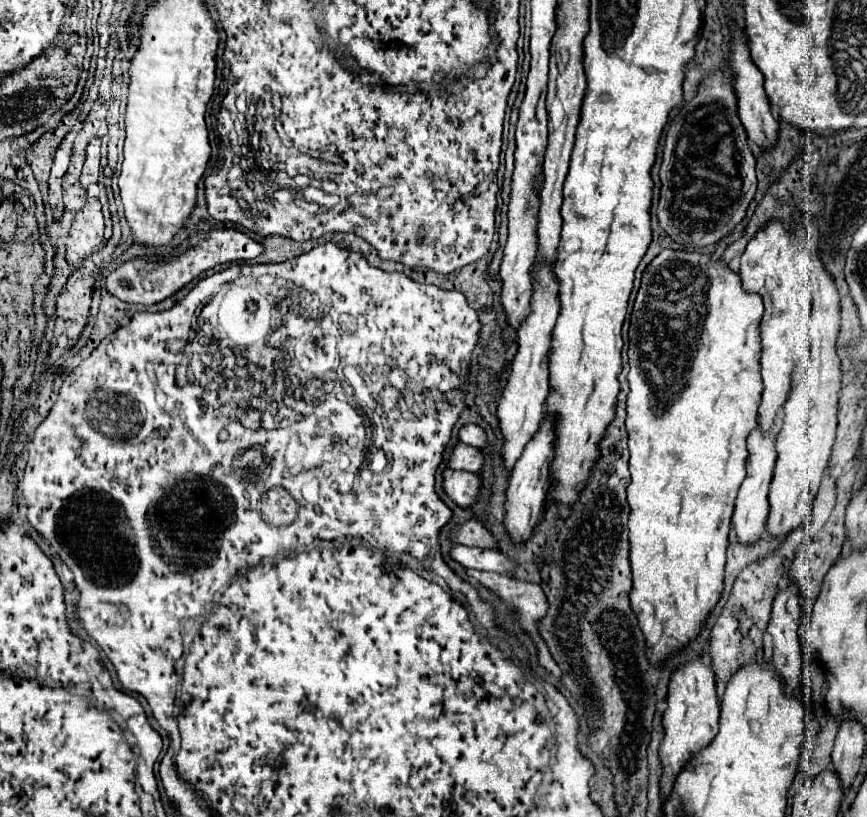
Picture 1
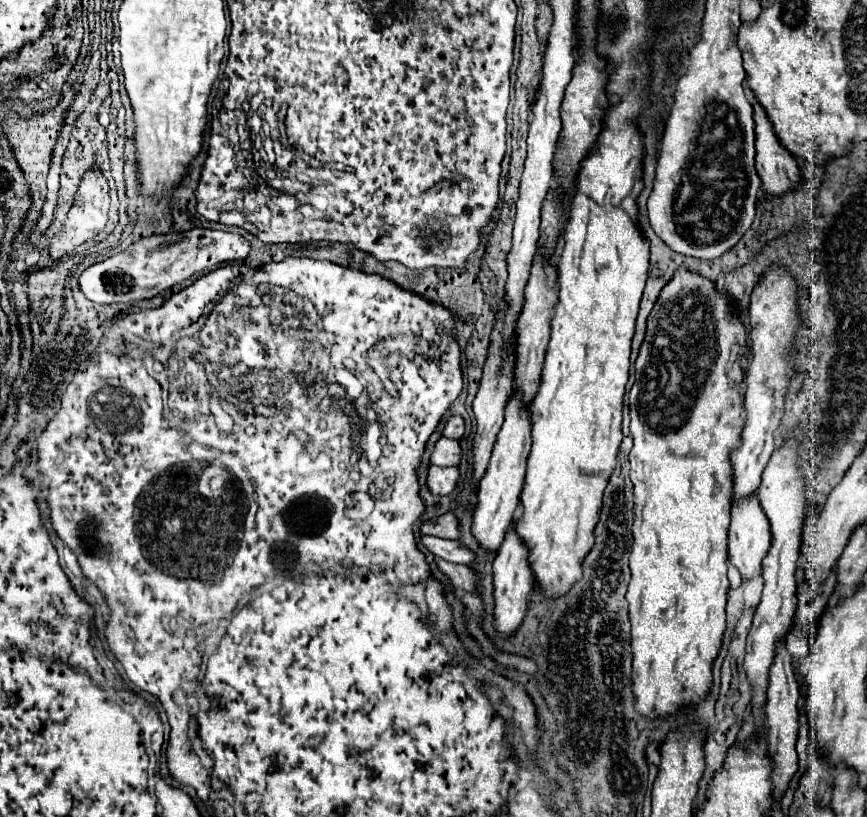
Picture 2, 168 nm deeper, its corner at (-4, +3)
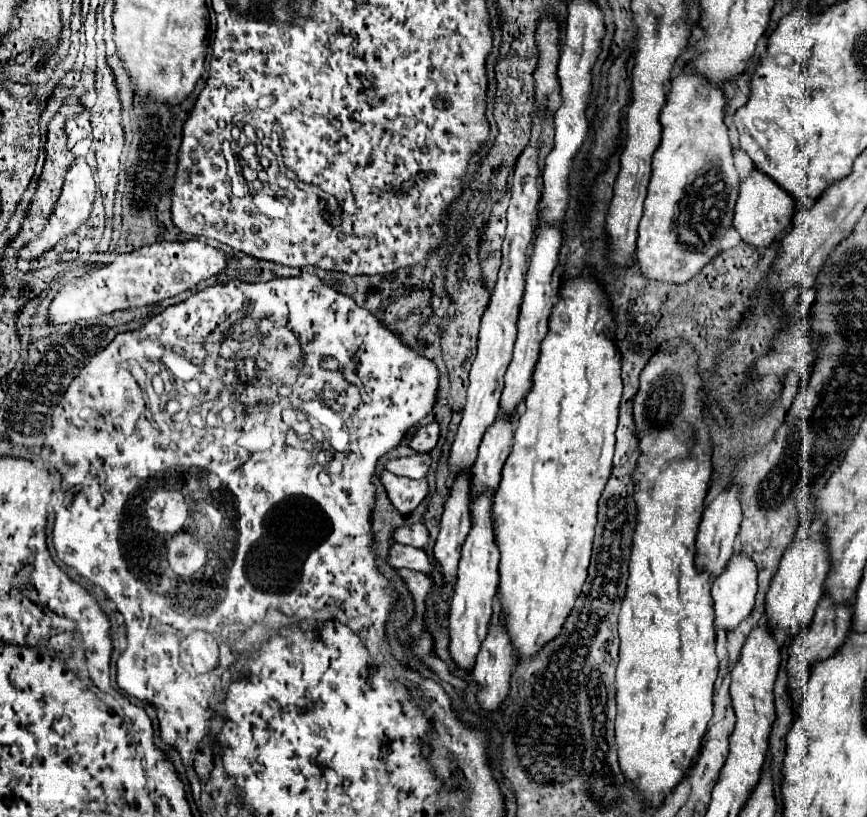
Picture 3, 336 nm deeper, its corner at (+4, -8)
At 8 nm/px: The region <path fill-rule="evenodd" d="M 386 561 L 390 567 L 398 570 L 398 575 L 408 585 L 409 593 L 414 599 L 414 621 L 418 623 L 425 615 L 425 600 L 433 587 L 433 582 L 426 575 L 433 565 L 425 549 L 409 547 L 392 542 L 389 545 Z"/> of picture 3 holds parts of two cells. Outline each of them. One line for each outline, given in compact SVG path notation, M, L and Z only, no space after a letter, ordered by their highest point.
M396 542L389 545L387 557L388 565L394 569L408 568L427 574L433 568L425 549L409 547Z
M401 568L397 569L398 575L404 579L404 583L408 585L409 593L414 599L414 621L418 623L420 617L425 615L425 600L427 594L433 587L433 582L430 578L419 571L413 571L413 569Z

